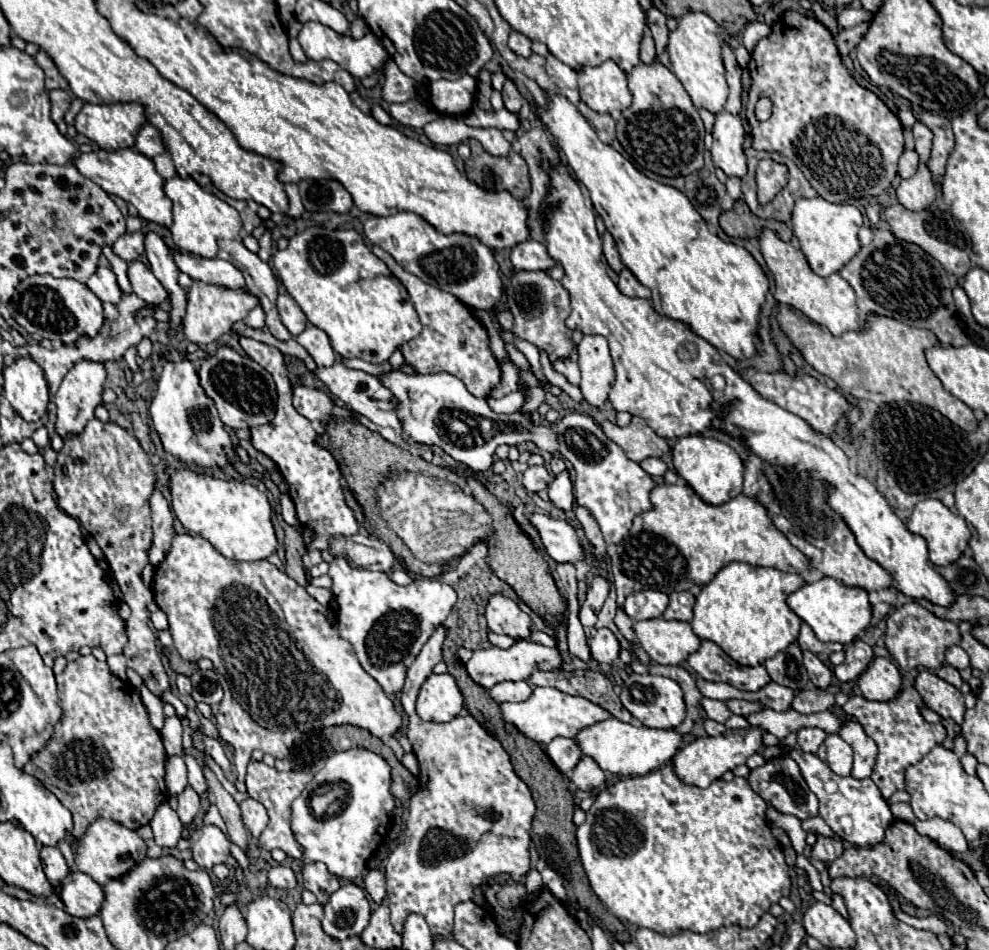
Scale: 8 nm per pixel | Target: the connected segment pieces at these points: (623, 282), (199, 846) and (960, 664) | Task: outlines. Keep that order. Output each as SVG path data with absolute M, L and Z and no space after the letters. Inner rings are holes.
M623 268L619 272L619 282L617 282L619 290L625 294L625 296L631 296L631 298L651 298L651 292L649 288L645 288L629 268Z
M203 826L199 840L193 844L193 860L201 868L211 870L215 864L223 864L227 860L229 846L231 842L227 834L223 834L217 826Z
M951 646L951 648L945 652L945 658L947 658L947 664L951 664L951 666L957 668L957 670L969 668L969 656L967 656L967 652L965 652L961 646Z

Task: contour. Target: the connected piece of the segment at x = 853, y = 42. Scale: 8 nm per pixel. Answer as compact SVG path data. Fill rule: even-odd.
M865 22L865 24L859 24L855 28L849 28L849 30L835 34L835 44L837 44L839 54L849 54L859 44L859 40L865 36L867 28L869 28L869 24Z

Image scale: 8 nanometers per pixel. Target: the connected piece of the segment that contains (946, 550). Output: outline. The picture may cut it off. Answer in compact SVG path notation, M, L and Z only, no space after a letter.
M931 498L923 500L915 506L911 518L907 520L907 528L913 534L919 534L919 536L925 538L927 548L929 548L929 560L935 566L949 566L955 560L959 560L959 556L965 552L965 548L969 544L969 538L971 538L971 530L967 526L967 522L959 514L951 512L943 502L931 500Z

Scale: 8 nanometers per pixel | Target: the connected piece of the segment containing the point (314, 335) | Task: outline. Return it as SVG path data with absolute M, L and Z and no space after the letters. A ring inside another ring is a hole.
M307 326L305 332L301 332L297 336L297 342L309 352L309 356L319 364L319 366L331 366L335 362L335 352L331 348L331 342L329 342L329 336L315 328L315 326Z

